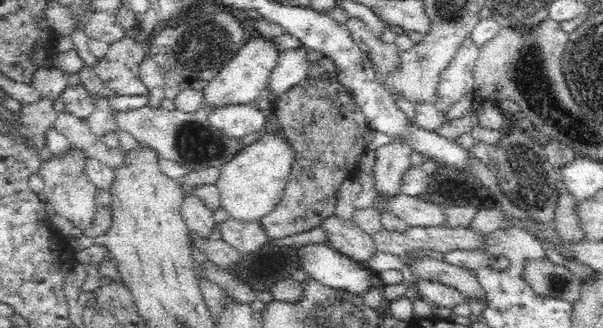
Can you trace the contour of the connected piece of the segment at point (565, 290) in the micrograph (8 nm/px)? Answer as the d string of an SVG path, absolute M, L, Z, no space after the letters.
M547 257L540 261L525 261L522 277L526 278L537 296L571 303L579 300L582 282L564 264L555 264Z

